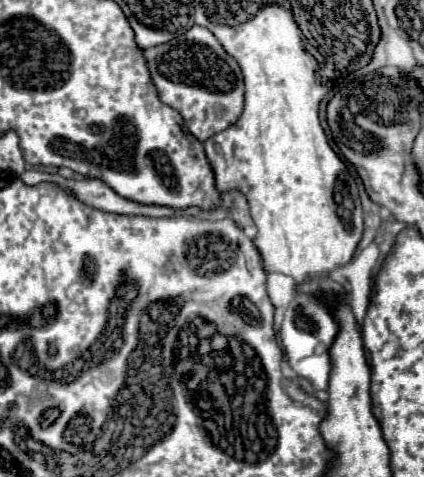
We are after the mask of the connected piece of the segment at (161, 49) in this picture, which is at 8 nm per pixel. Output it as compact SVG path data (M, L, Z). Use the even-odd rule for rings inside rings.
M194 25L170 43L144 51L160 99L174 107L198 141L234 125L244 109L244 81L238 63L206 27Z

